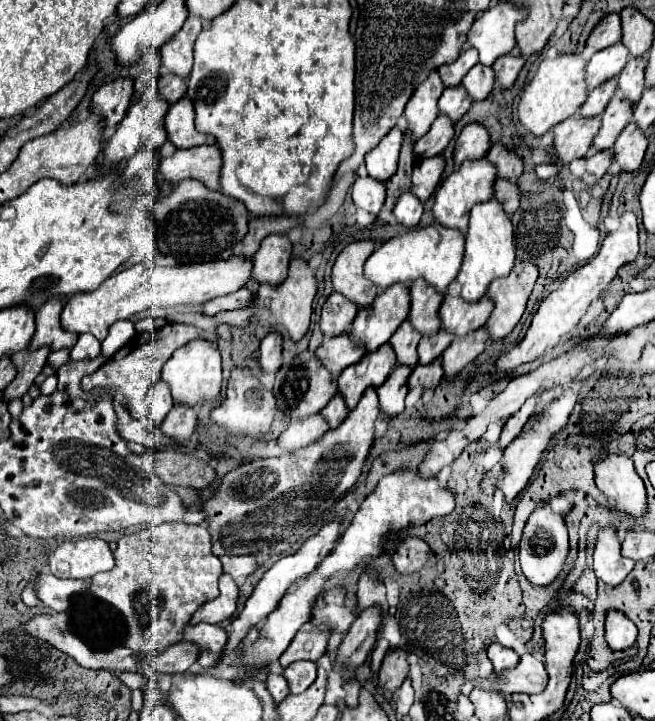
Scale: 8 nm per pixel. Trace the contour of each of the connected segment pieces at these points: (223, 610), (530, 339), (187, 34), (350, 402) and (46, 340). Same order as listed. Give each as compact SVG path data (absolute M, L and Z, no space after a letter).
M222 574L220 578L220 596L202 604L194 614L190 622L208 622L208 624L218 624L224 620L230 620L236 602L238 602L238 586L230 574Z
M624 212L620 216L620 234L608 234L602 242L600 252L596 254L596 258L592 258L588 264L580 266L578 270L574 270L562 284L558 290L554 290L538 308L538 312L534 314L534 320L528 328L528 334L522 338L522 342L512 350L500 356L498 366L506 372L512 372L516 366L534 360L536 356L540 356L548 346L554 346L562 336L566 336L576 324L578 320L584 316L586 308L590 306L590 302L606 290L606 286L614 280L616 272L632 262L638 256L638 222L636 222L636 214L634 212Z
M188 18L184 22L182 30L160 50L160 74L176 74L180 78L190 74L194 66L194 42L200 32L202 22L198 22L198 18Z
M390 344L380 346L374 354L364 354L360 362L342 370L338 378L338 394L346 402L346 410L354 410L366 388L378 388L396 366Z
M60 298L58 302L46 302L42 310L36 314L36 332L30 342L30 350L38 350L40 346L48 346L50 350L72 348L76 344L78 334L64 332L60 328Z

